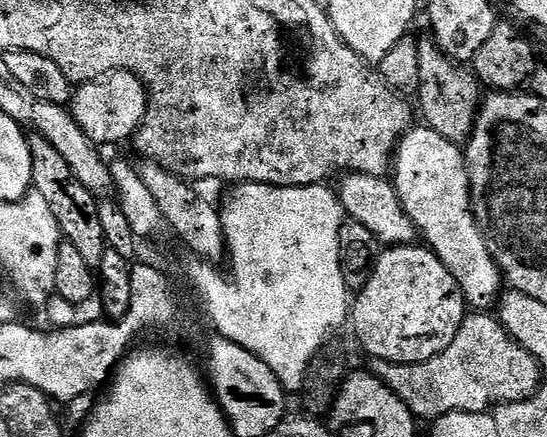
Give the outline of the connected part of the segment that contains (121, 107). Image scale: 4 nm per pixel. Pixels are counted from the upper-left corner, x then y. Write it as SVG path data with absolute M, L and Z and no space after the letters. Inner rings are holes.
M114 70L101 78L80 83L71 98L73 119L94 144L125 142L134 137L145 120L147 87L140 78L126 70Z

